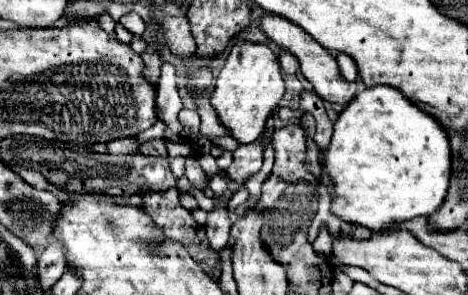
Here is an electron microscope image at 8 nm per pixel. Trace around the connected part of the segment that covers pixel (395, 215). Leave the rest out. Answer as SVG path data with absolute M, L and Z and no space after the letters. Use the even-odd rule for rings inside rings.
M376 85L358 93L350 105L340 111L324 163L336 185L336 201L330 211L344 221L360 223L370 231L386 231L394 221L406 221L420 215L428 217L442 207L452 173L450 135L442 123L406 99L402 91L396 87Z

